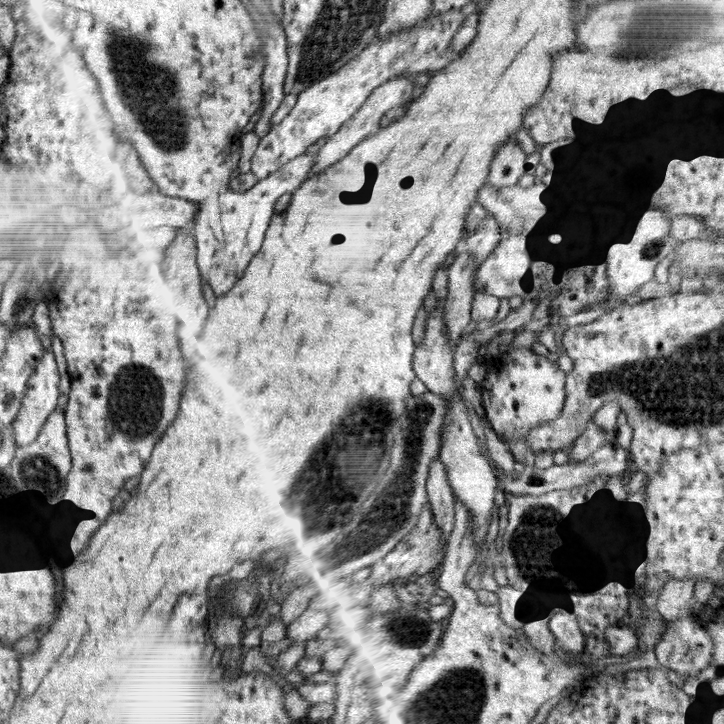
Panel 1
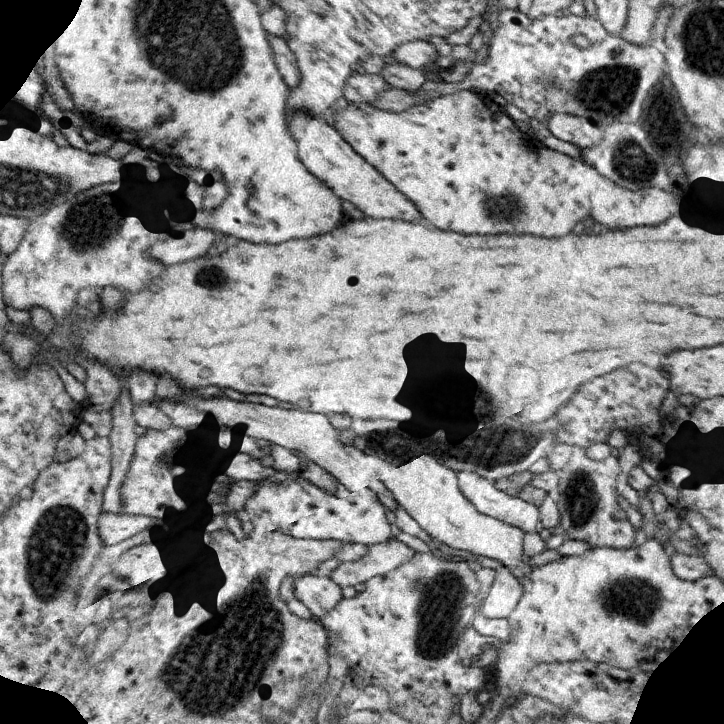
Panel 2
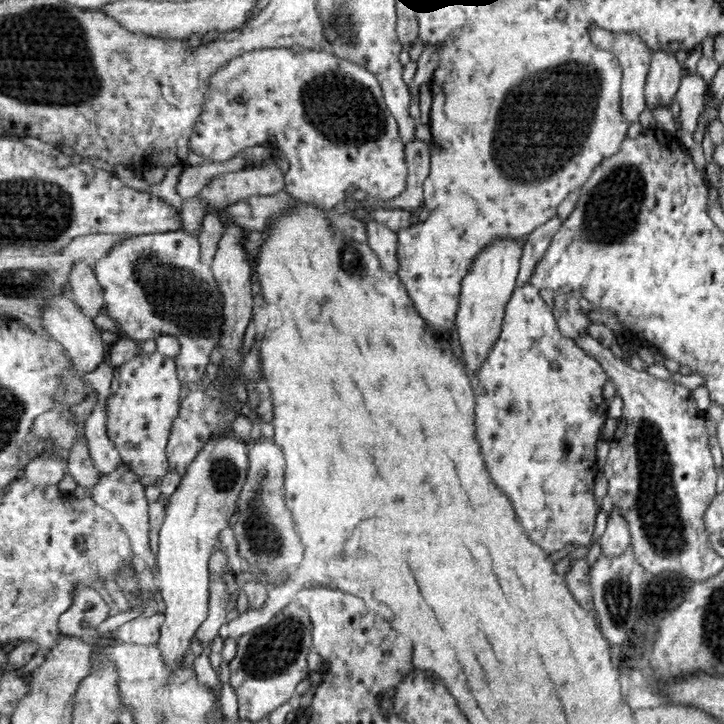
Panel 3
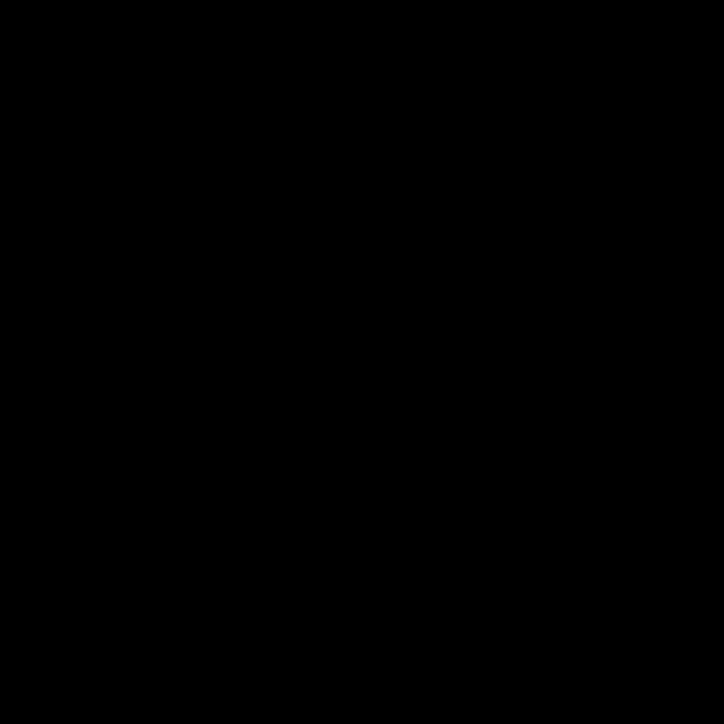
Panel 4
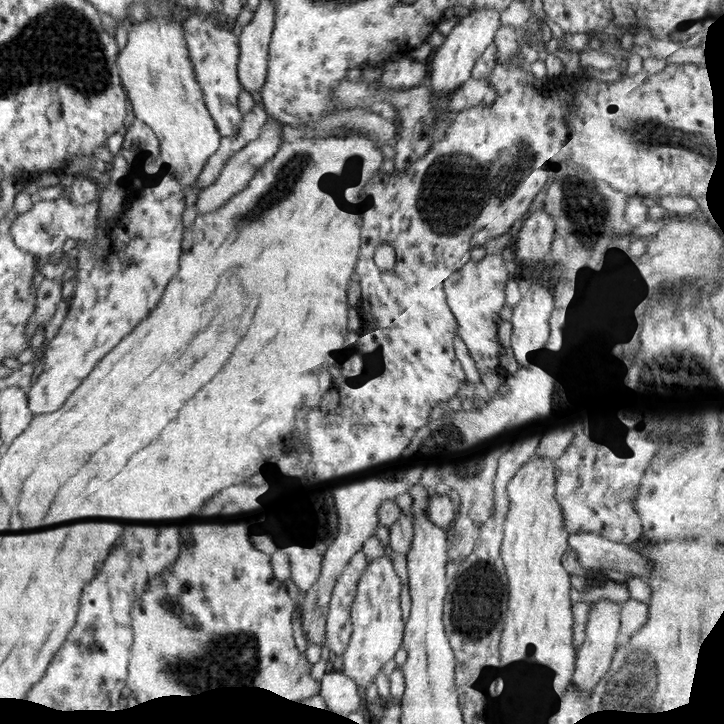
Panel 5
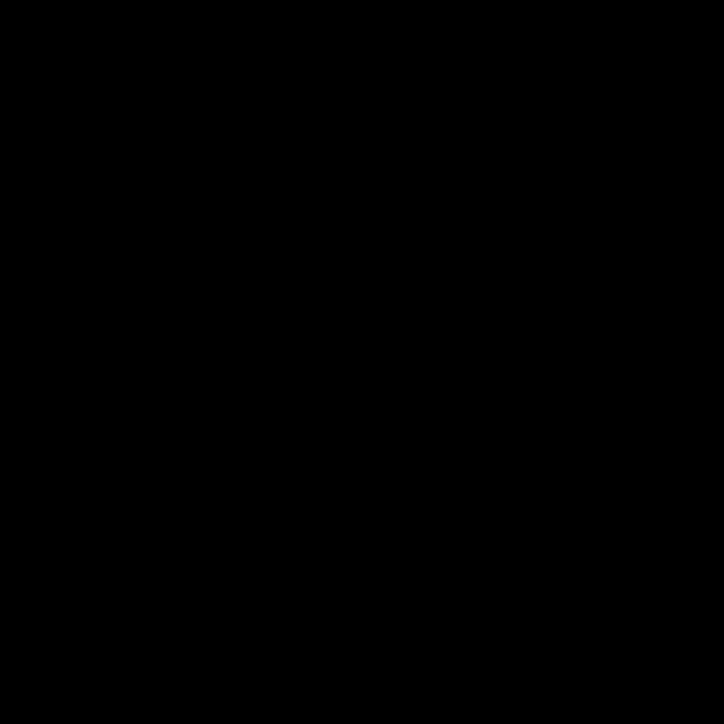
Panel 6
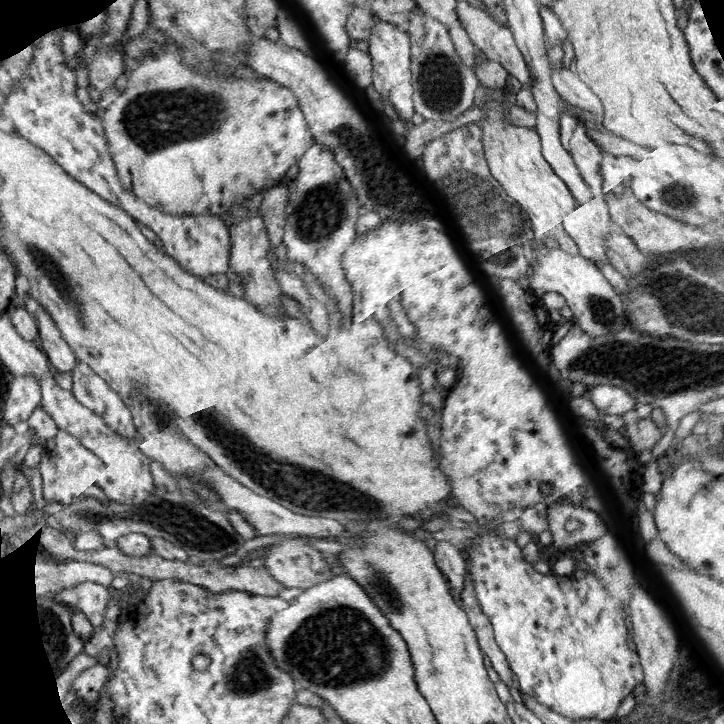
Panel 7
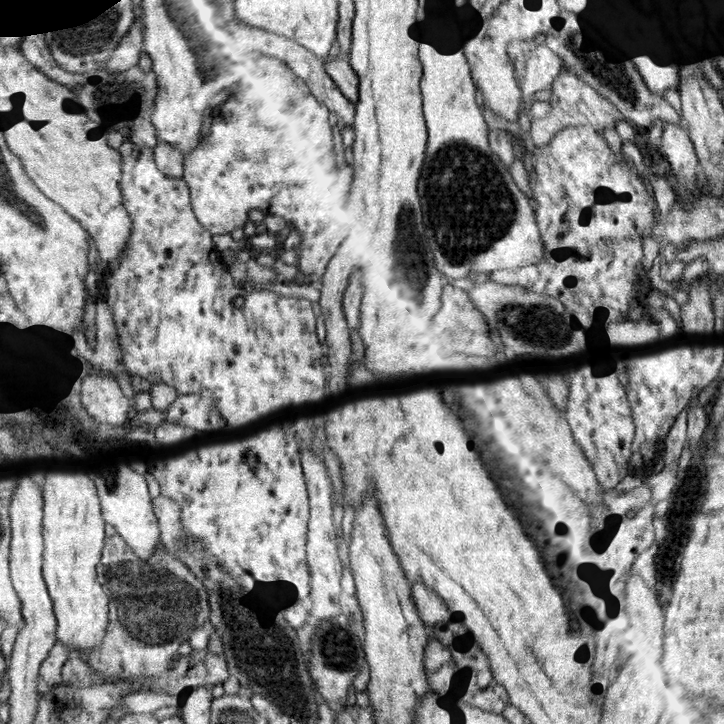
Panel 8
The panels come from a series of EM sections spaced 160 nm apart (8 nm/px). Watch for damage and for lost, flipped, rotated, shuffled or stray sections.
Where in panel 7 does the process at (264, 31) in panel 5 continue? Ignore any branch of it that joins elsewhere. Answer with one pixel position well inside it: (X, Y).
(449, 562)

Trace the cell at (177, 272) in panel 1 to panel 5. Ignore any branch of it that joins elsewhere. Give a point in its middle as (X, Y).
(156, 75)

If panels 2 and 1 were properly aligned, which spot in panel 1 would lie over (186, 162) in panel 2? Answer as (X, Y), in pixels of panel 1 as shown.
(253, 146)

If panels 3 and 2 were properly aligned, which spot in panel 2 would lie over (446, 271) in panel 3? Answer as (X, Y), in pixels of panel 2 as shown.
(276, 186)

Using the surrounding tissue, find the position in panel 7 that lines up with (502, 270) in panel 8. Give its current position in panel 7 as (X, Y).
(284, 608)

